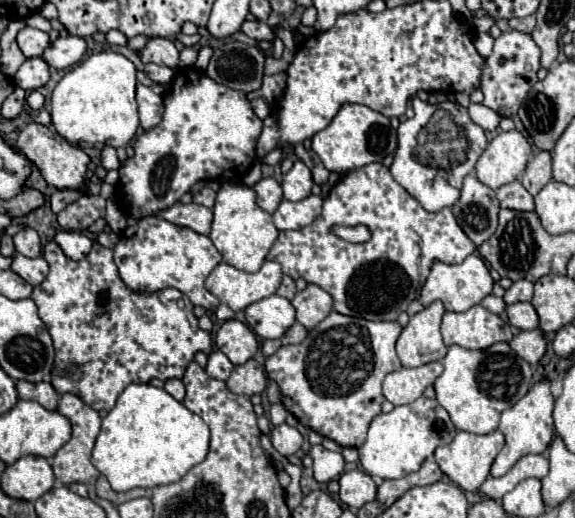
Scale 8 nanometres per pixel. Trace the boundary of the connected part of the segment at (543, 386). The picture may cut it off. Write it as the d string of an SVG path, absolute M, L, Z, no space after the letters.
M544 377L538 383L534 383L530 387L530 391L526 393L526 397L522 397L516 405L512 405L510 409L502 411L500 417L500 431L506 437L506 445L504 449L498 453L490 475L498 477L504 475L520 457L528 455L528 453L544 453L546 447L552 441L554 435L554 421L552 421L552 407L554 407L554 397L550 391L550 381Z

